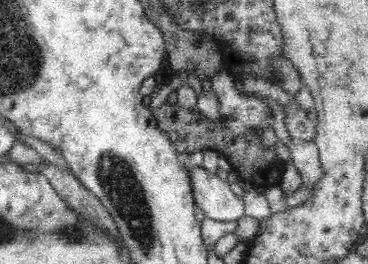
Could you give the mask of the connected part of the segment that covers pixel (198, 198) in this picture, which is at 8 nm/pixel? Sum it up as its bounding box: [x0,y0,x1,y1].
[189,166,245,221]

